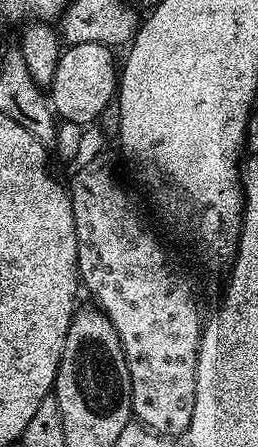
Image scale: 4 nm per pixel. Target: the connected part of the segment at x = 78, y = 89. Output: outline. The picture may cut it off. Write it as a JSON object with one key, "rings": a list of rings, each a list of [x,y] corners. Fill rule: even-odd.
{"rings":[[[86,43],[85,45],[73,45],[72,47],[64,46],[62,48],[59,60],[57,61],[57,73],[53,73],[53,81],[49,88],[49,98],[51,100],[52,108],[60,120],[68,119],[71,123],[81,123],[80,125],[91,125],[96,122],[98,115],[106,109],[107,106],[112,106],[113,100],[117,95],[117,59],[115,63],[116,52],[112,48],[105,45],[97,45],[96,43]]]}

